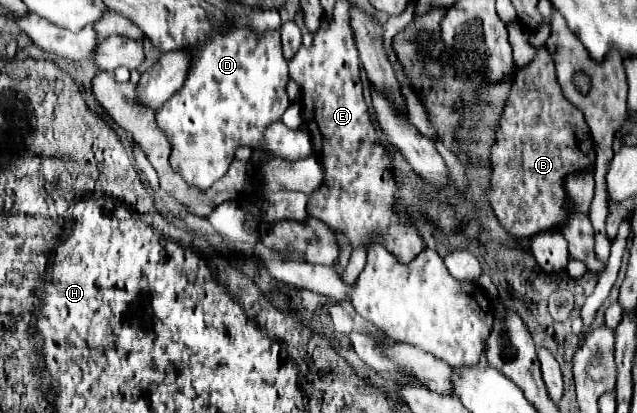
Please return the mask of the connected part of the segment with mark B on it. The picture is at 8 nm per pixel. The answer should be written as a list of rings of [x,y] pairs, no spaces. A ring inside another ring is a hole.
[[[540,49],[536,59],[530,65],[518,69],[516,81],[512,83],[512,91],[504,107],[504,115],[496,127],[496,145],[492,151],[490,201],[500,225],[512,237],[532,237],[536,233],[562,225],[570,213],[562,179],[566,171],[592,169],[594,159],[596,159],[596,153],[594,153],[588,125],[584,123],[584,115],[568,99],[564,99],[560,85],[556,81],[554,63],[550,55],[546,53],[546,49]]]

